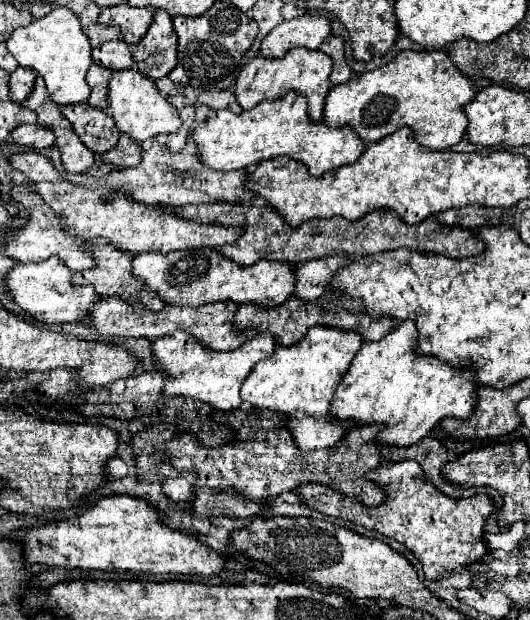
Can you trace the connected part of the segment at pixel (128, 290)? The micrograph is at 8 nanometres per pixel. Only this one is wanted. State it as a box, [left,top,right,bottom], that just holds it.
[74,240,164,312]

